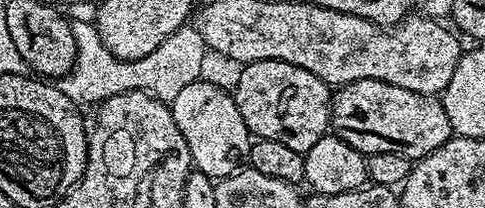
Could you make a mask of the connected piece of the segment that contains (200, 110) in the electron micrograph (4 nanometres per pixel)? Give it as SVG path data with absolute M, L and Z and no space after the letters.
M205 80L187 83L187 87L183 87L183 91L179 91L177 98L171 102L171 108L175 127L179 127L179 131L183 131L183 139L187 139L187 151L191 151L193 169L220 179L242 168L249 156L251 134L247 123L243 123L243 115L239 115L239 107L235 107L232 92Z

